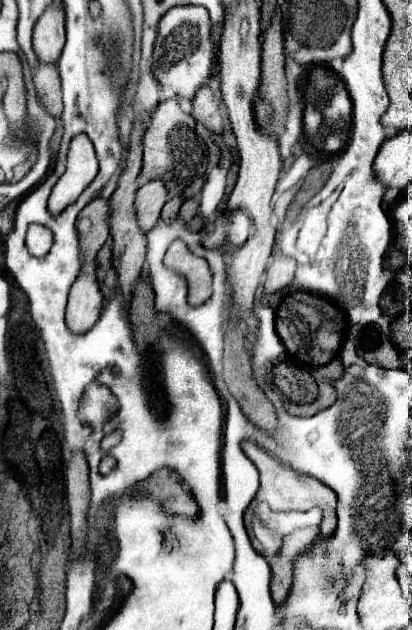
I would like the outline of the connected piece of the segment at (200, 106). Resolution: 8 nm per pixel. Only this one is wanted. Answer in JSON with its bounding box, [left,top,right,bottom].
[191,86,225,134]

